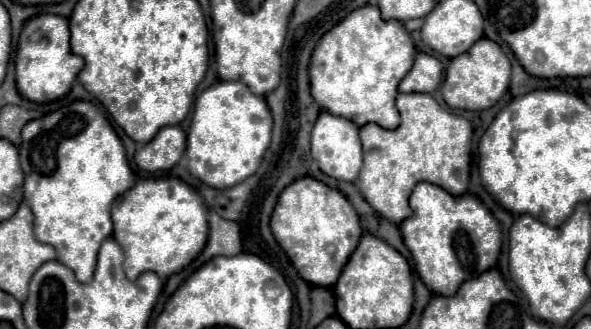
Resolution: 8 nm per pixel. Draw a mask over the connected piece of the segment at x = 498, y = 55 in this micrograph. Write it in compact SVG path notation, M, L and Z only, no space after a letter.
M480 38L468 52L450 60L450 66L446 70L446 78L442 84L442 96L450 108L484 110L494 106L502 98L502 94L508 90L508 84L510 84L508 56L502 52L502 48L496 42L488 38Z

